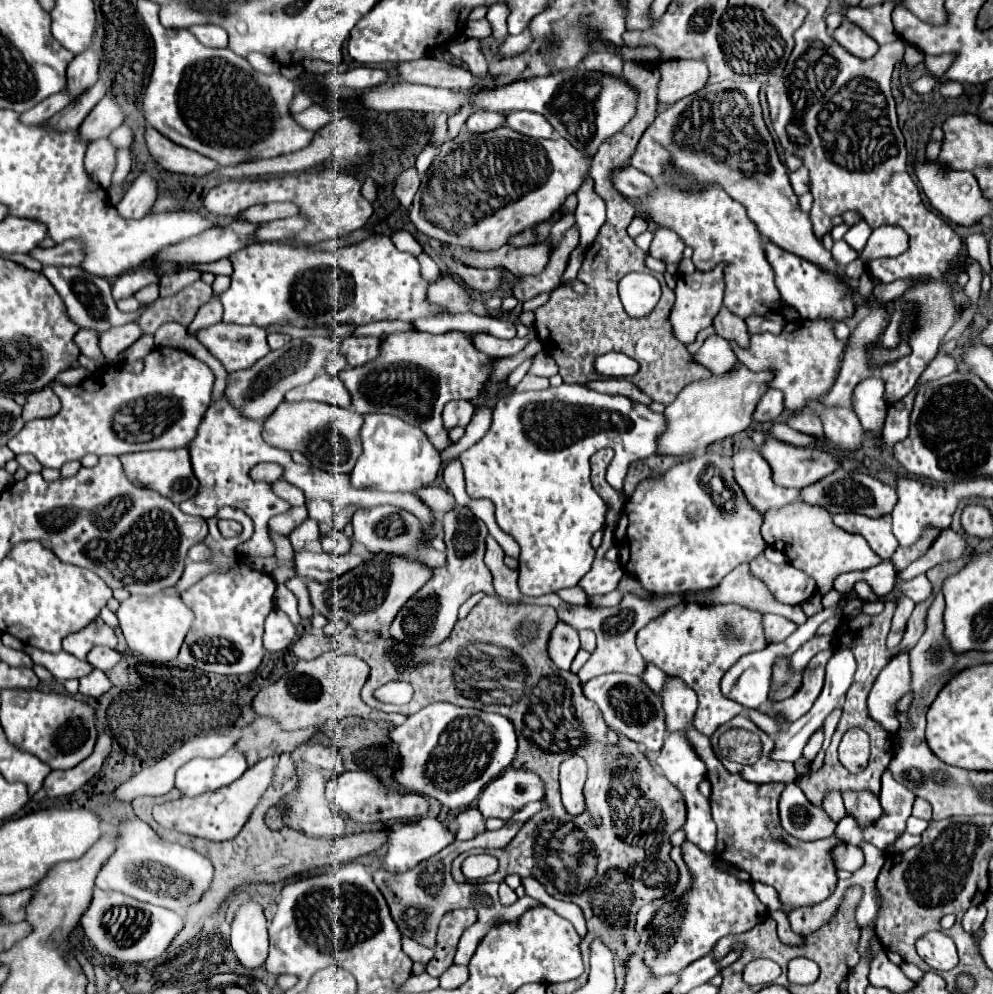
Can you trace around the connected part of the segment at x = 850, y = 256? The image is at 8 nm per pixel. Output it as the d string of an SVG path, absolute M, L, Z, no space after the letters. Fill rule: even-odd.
M834 241L834 247L832 247L832 257L838 261L840 267L846 267L850 261L854 261L858 257L858 253L846 245L846 241Z

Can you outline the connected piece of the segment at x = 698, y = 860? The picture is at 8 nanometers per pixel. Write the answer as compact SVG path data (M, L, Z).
M690 841L681 847L683 859L694 875L694 885L680 901L662 905L652 923L640 935L638 953L656 975L680 973L692 961L708 955L720 937L728 933L744 933L768 917L768 909L754 895L748 881L740 881L728 873L716 873L714 859L736 865L736 857L730 857L724 851L706 855Z

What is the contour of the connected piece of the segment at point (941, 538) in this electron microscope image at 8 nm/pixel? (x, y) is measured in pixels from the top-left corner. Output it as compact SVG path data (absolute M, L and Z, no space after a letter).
M952 529L940 531L940 535L936 537L936 541L930 545L930 549L922 557L918 557L916 561L912 561L906 569L902 569L896 575L896 585L914 579L920 573L926 573L930 567L934 567L934 565L938 565L942 561L950 561L950 559L960 557L962 551L964 551L964 545L966 543L964 543L962 535L954 533Z

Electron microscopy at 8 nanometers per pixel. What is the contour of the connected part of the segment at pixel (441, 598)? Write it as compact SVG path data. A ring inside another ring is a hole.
M456 507L442 517L444 525L444 543L446 543L446 555L448 565L442 569L434 569L432 581L428 581L418 593L408 599L396 619L390 625L390 635L396 641L414 643L414 645L434 645L444 641L458 615L458 607L476 591L492 593L492 573L484 565L484 539L488 535L488 527L484 521L480 521L476 515L472 515L470 509Z

